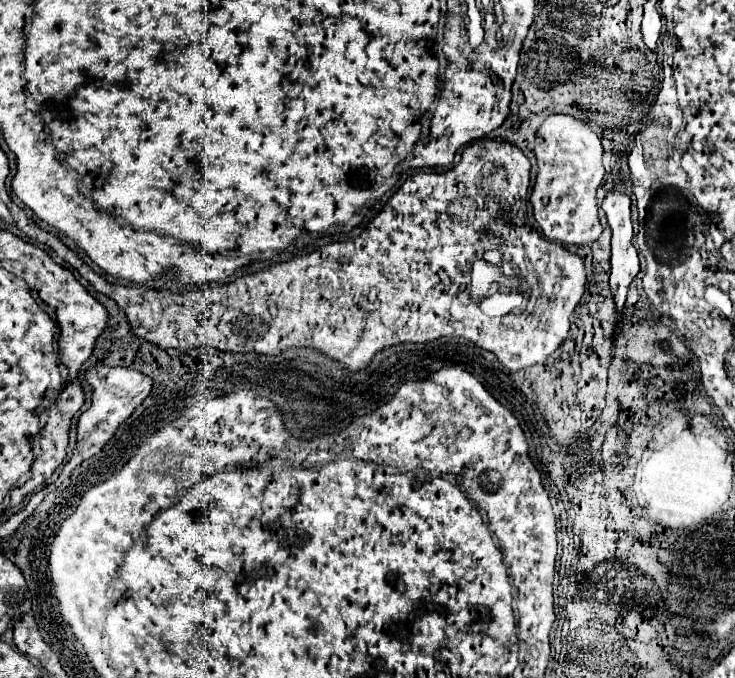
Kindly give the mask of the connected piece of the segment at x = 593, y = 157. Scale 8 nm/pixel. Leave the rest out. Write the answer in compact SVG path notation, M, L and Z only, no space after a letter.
M550 115L536 132L535 156L538 172L530 192L534 220L544 236L560 244L592 244L602 234L598 220L596 188L602 184L602 144L596 132L580 118Z

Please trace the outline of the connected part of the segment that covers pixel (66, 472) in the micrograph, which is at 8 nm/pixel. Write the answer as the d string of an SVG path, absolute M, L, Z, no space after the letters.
M92 366L86 370L86 382L94 388L94 404L90 410L82 412L78 418L78 442L74 448L74 454L70 462L62 470L62 478L70 476L72 470L82 464L84 460L96 456L104 444L116 434L118 426L142 404L142 400L150 394L152 390L152 380L144 376L142 372L130 370L130 368L118 368L118 366Z

